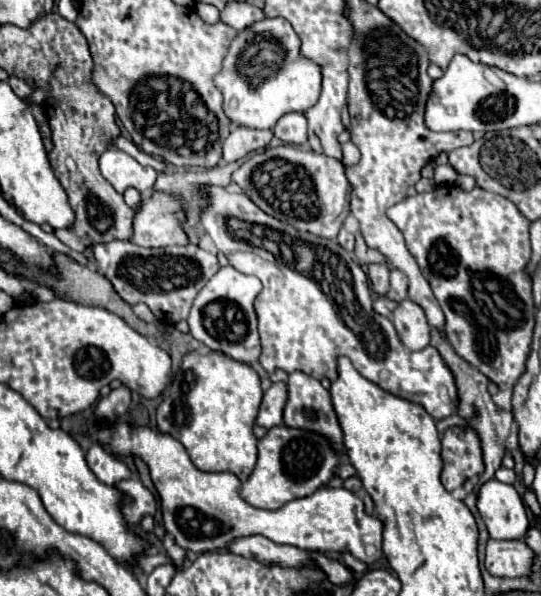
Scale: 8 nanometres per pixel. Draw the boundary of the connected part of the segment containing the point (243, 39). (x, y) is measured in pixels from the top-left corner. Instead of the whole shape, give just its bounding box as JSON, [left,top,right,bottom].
[215,18,321,128]

